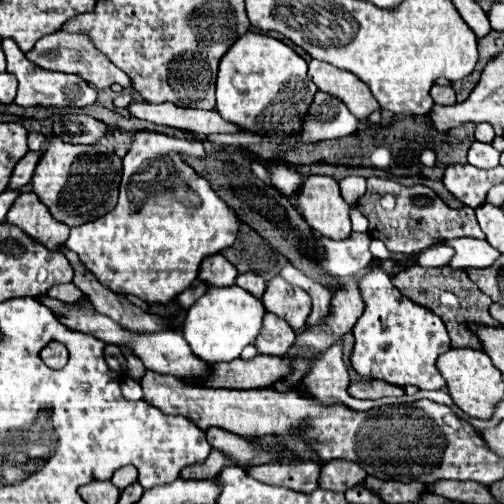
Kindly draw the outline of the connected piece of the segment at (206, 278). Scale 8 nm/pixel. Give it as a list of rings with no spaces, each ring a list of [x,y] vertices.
[[[222,254],[206,258],[200,264],[200,274],[198,274],[198,278],[202,282],[206,282],[208,286],[218,286],[218,288],[234,286],[236,284],[236,276],[238,276],[236,266],[232,266]]]

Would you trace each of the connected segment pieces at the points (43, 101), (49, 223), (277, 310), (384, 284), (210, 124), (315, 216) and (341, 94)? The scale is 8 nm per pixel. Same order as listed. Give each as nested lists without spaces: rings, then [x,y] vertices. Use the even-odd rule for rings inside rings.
[[[10,38],[2,40],[2,50],[8,64],[6,70],[14,74],[18,80],[18,94],[14,100],[18,106],[88,106],[96,102],[96,90],[88,86],[88,82],[84,82],[80,76],[64,74],[64,72],[50,72],[32,64],[26,58],[26,54]]]
[[[22,192],[16,198],[6,220],[14,226],[20,226],[28,236],[36,238],[38,242],[44,242],[44,246],[48,246],[50,250],[56,250],[60,242],[66,242],[70,232],[68,226],[56,222],[52,214],[48,214],[48,208],[32,192]]]
[[[276,276],[270,280],[262,296],[262,304],[268,312],[286,320],[292,330],[304,328],[312,312],[310,296],[302,288],[288,284],[282,276]]]
[[[370,266],[366,276],[360,278],[360,292],[366,302],[366,310],[352,330],[352,368],[362,378],[384,380],[402,388],[416,386],[418,390],[444,390],[446,382],[436,368],[436,358],[450,350],[450,338],[442,318],[404,298],[380,266]]]
[[[134,102],[128,108],[128,114],[140,120],[148,120],[154,124],[164,124],[170,128],[194,132],[198,136],[210,136],[220,132],[244,132],[240,126],[226,122],[218,110],[194,110],[194,108],[178,108],[170,102],[150,104],[150,102]]]
[[[308,176],[298,194],[298,210],[318,234],[332,240],[348,238],[350,206],[340,196],[340,186],[332,176]]]
[[[310,60],[308,78],[322,92],[328,92],[328,94],[340,98],[358,120],[370,116],[374,110],[380,108],[380,104],[372,96],[370,88],[348,70],[340,70],[336,66],[320,62],[320,60]]]

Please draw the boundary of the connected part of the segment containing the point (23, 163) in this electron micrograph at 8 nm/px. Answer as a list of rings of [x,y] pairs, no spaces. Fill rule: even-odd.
[[[44,150],[28,152],[28,154],[16,164],[14,174],[12,174],[12,184],[10,184],[8,188],[16,188],[16,190],[20,190],[20,188],[24,188],[24,186],[30,182],[32,174],[34,174],[34,168],[36,168],[40,156],[42,156],[42,152],[44,152]]]

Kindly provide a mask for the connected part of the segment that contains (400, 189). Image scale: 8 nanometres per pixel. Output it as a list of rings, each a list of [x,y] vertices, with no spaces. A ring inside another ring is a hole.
[[[368,178],[366,194],[356,202],[356,208],[368,218],[370,236],[382,240],[386,248],[394,254],[420,252],[438,240],[450,240],[462,236],[484,238],[484,232],[480,230],[472,208],[464,206],[460,210],[454,210],[446,206],[440,200],[440,196],[426,186],[402,186],[394,180]]]

